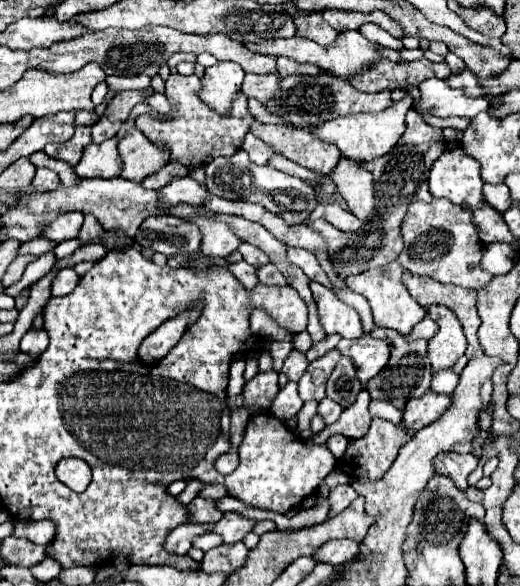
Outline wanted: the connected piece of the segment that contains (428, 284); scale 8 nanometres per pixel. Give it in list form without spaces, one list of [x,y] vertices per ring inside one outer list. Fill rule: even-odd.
[[[404,273],[404,285],[422,307],[430,307],[434,303],[452,309],[460,319],[468,339],[466,357],[482,355],[482,347],[476,337],[480,327],[480,317],[476,313],[476,291],[458,285],[444,285],[430,277],[414,277],[412,273]]]

